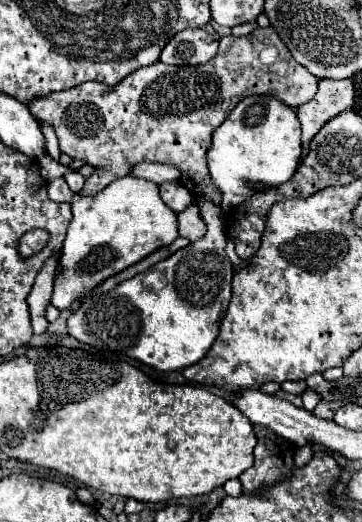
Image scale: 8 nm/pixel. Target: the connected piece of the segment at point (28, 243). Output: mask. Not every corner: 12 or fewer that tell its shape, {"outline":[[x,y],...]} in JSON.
{"outline":[[42,228],[28,230],[18,242],[22,258],[38,254],[50,234]]}

